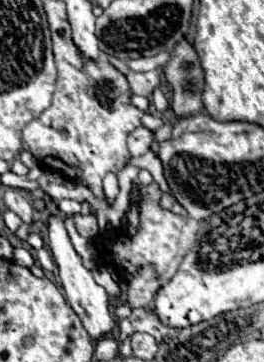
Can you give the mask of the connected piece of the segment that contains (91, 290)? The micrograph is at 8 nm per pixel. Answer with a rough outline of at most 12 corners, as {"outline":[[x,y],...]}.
{"outline":[[59,217],[49,247],[65,299],[91,339],[111,337],[109,295],[93,281]]}

